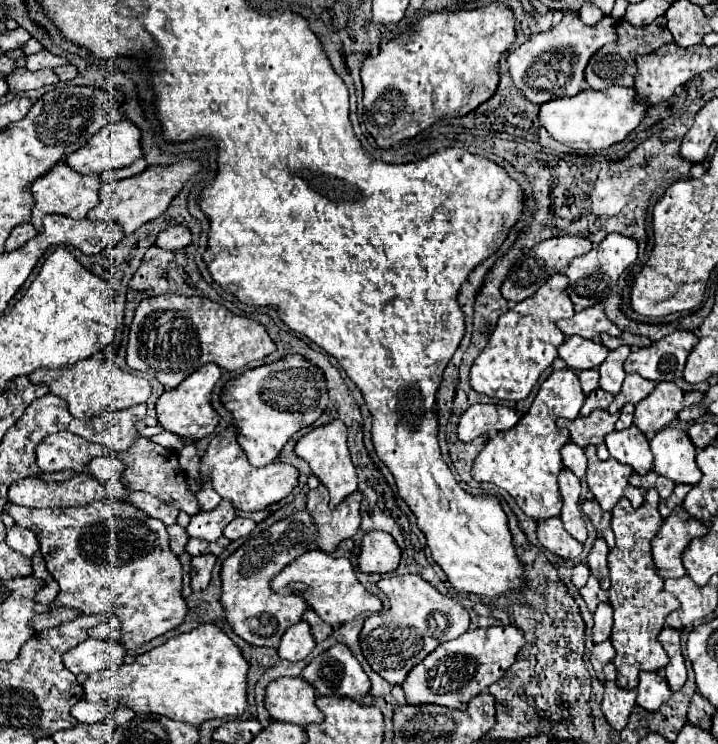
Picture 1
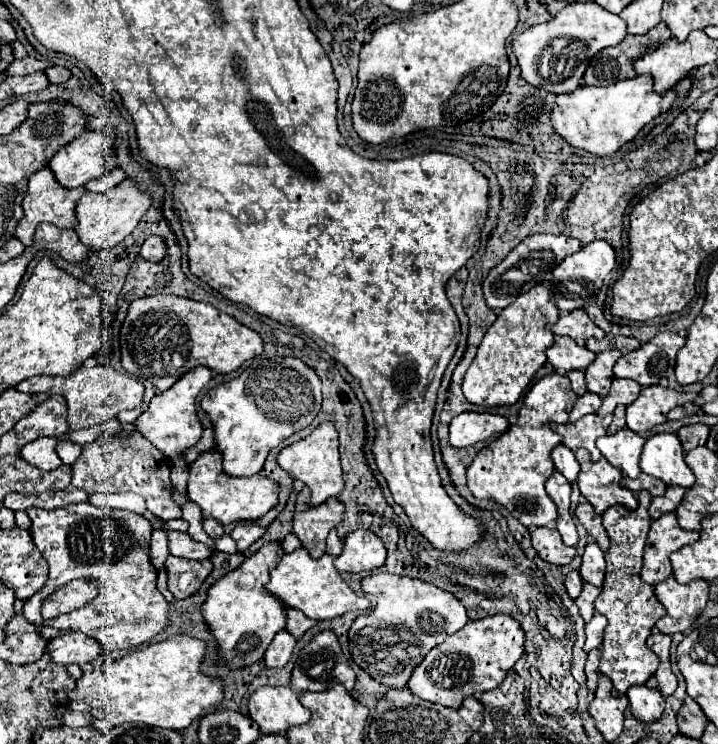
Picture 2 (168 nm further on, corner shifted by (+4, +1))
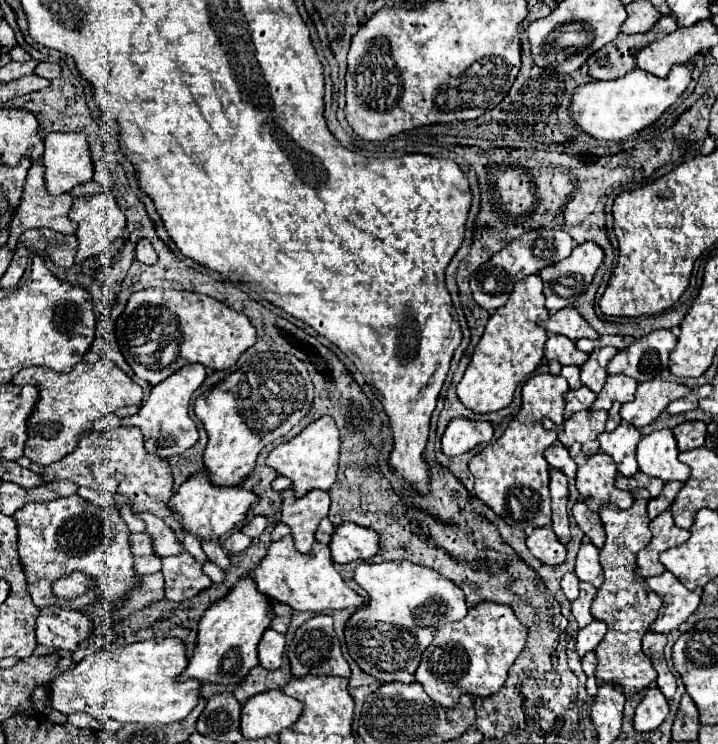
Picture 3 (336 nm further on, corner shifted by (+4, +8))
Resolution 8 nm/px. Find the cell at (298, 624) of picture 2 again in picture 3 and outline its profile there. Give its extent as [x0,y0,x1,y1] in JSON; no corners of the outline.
[271,603,291,633]

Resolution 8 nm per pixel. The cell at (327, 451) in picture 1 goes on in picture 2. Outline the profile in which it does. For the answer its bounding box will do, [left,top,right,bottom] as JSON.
[277,422,345,506]

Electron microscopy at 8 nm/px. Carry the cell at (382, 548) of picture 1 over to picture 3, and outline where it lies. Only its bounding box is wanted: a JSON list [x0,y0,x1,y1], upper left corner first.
[329,523,379,563]

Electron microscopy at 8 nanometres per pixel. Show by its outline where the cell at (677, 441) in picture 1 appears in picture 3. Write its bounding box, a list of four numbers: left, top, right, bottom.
[637,429,689,481]

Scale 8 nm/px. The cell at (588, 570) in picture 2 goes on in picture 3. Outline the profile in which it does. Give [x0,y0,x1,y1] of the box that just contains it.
[575,541,603,589]

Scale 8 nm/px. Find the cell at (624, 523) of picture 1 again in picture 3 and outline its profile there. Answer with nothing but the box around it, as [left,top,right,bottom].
[591,489,661,695]

